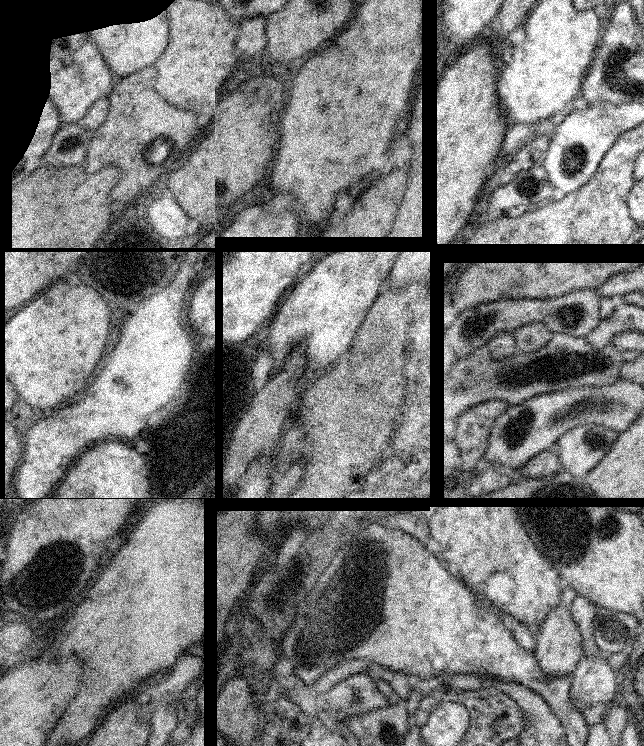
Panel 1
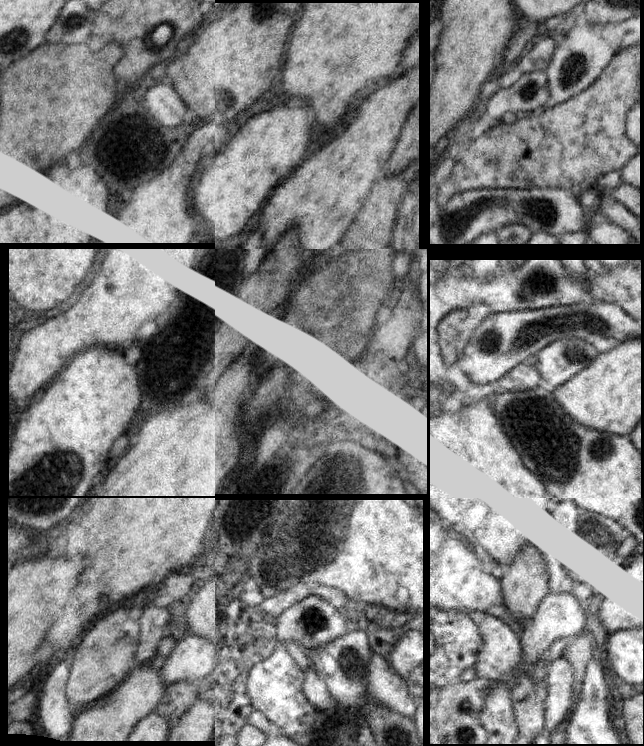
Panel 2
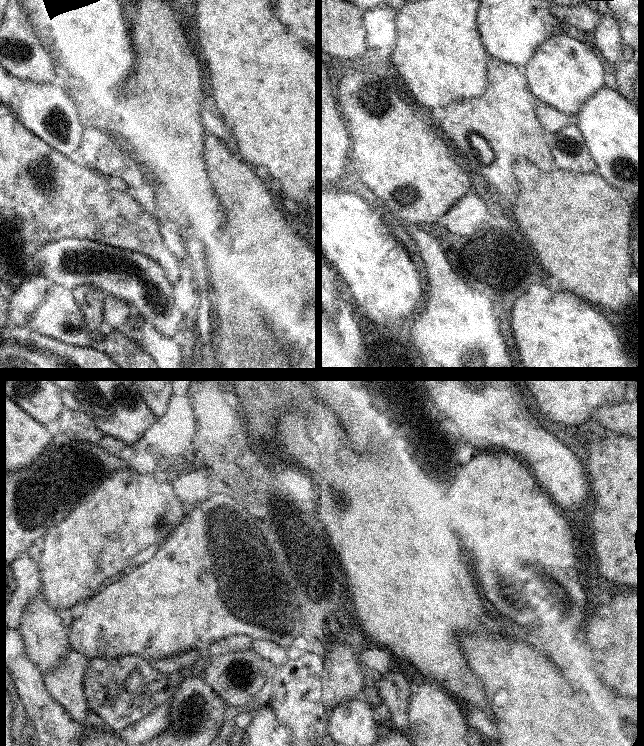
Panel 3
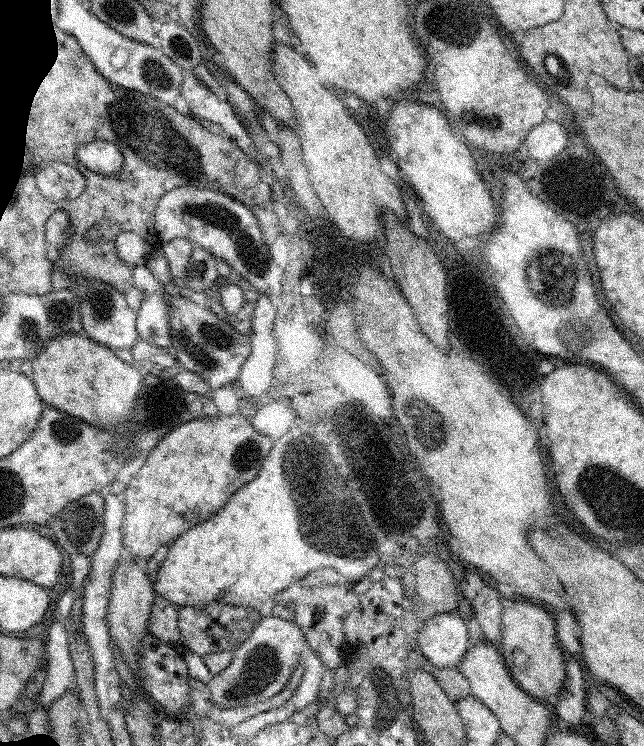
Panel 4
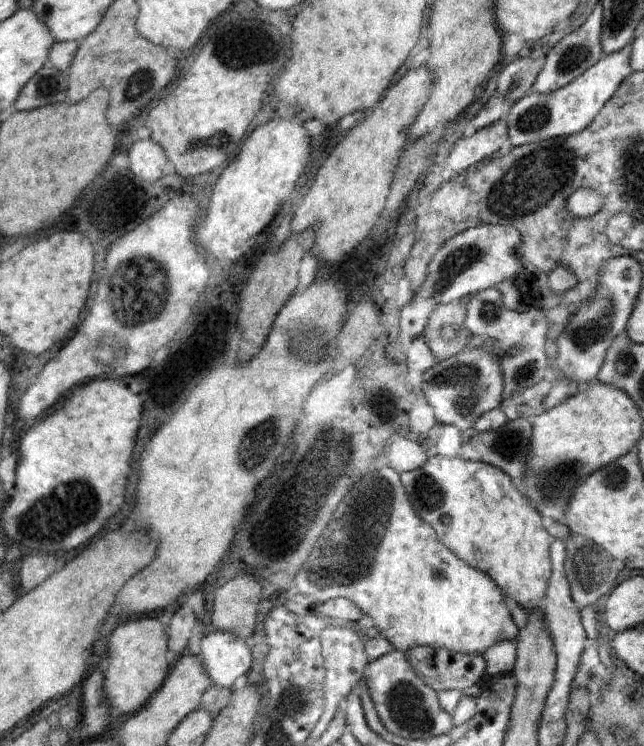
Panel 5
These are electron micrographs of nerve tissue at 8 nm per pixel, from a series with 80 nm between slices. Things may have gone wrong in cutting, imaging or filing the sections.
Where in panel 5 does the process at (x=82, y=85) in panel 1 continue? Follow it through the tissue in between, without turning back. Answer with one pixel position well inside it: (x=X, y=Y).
(x=73, y=7)

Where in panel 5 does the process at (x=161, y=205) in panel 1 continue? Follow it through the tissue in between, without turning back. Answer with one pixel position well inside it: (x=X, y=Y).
(x=148, y=160)

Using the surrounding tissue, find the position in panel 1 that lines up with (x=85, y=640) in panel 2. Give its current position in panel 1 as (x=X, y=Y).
(x=103, y=723)

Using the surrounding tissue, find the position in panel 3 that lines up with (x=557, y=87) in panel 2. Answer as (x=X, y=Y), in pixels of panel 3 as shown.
(x=70, y=142)

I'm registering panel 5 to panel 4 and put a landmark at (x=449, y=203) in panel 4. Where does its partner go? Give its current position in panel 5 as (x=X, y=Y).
(x=236, y=228)

